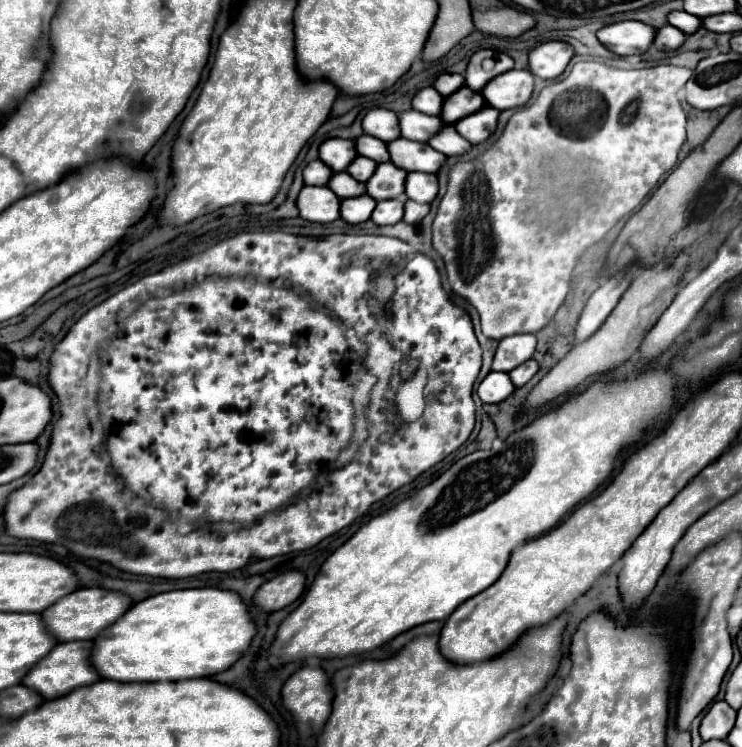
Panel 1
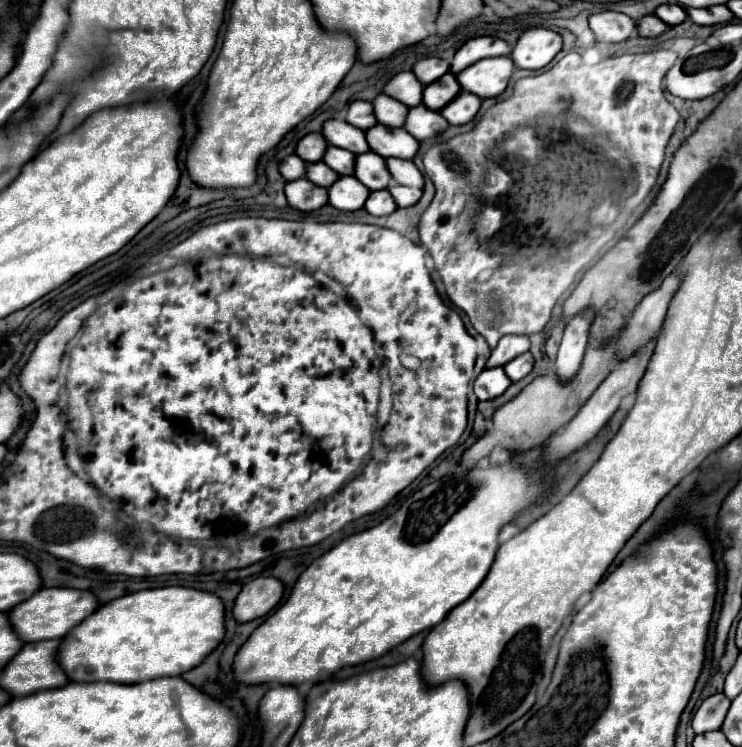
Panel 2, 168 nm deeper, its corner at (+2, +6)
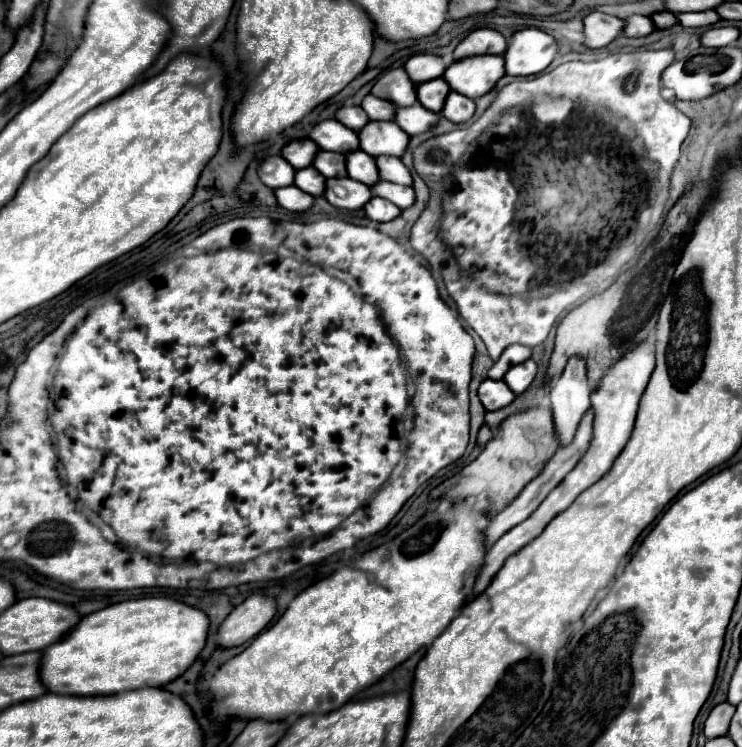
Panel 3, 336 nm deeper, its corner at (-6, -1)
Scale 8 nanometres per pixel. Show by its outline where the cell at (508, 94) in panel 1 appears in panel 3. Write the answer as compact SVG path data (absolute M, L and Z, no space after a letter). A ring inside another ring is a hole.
M480 54L454 60L442 74L452 90L470 96L472 100L494 88L498 78L504 76L502 56Z

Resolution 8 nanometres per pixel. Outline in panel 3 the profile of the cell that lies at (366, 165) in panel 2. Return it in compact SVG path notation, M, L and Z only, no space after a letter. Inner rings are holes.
M354 150L354 152L346 154L346 170L352 180L358 180L366 186L376 184L376 180L378 180L374 158L362 150Z

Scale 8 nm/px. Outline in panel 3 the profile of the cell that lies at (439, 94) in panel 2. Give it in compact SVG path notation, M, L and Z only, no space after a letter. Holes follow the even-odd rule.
M442 78L416 84L416 98L418 98L418 102L424 108L432 110L432 112L440 112L442 110L448 92L450 92L450 88L448 88L446 80L442 80Z

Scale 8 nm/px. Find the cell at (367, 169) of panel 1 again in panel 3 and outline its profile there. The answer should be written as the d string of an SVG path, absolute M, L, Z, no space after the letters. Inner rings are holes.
M318 150L312 162L314 168L318 168L318 172L324 178L340 178L340 176L348 176L346 174L346 156L338 154L338 152L326 152L326 150Z

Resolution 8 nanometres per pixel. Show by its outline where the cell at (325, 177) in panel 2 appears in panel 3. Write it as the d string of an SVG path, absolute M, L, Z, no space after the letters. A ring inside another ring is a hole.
M308 166L308 168L296 170L294 186L310 196L322 196L324 194L324 176L320 176L320 172L316 172L316 168Z

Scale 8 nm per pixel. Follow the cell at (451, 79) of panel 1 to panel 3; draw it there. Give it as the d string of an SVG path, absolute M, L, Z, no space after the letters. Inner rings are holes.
M416 54L404 64L404 70L408 72L408 76L414 84L440 78L444 68L446 68L444 60L440 56L434 56L434 54Z

